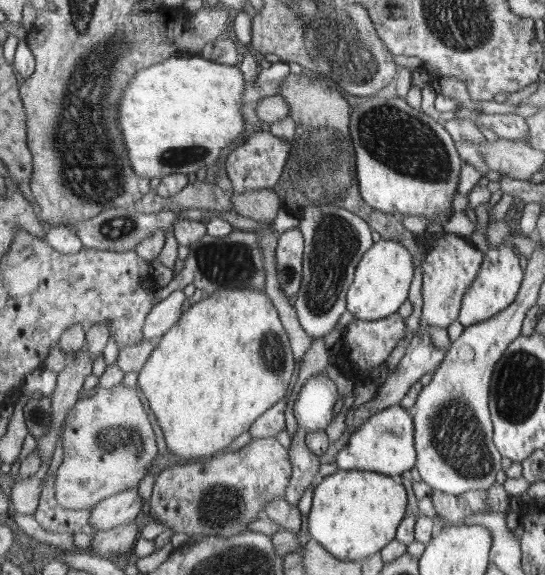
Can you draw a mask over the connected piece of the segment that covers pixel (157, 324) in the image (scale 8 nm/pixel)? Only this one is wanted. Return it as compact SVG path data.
M182 290L172 292L167 298L158 301L153 309L149 310L145 325L143 325L143 339L151 340L153 337L163 337L173 328L173 325L183 315L185 294Z

